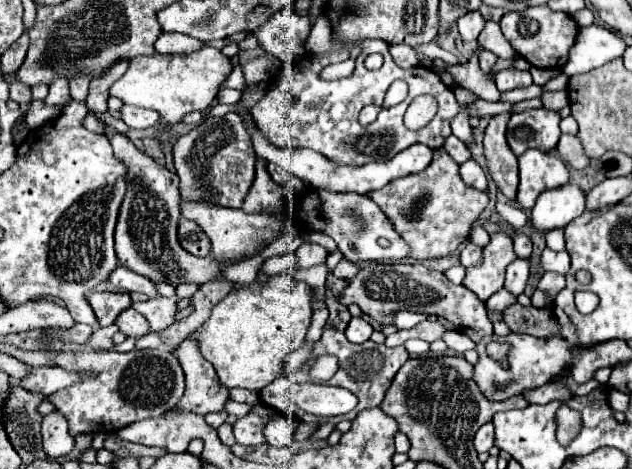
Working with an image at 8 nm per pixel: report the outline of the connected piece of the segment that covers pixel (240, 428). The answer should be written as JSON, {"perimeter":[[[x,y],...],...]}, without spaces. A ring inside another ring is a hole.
{"perimeter":[[[248,415],[236,421],[234,425],[234,437],[236,443],[240,445],[264,445],[264,427],[266,427],[268,417],[258,417],[258,415]]]}

